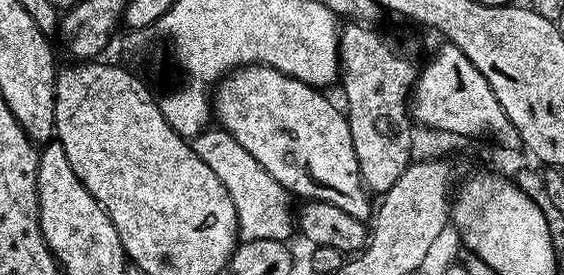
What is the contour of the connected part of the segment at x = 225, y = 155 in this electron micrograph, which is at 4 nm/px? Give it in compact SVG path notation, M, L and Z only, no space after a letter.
M205 129L202 133L195 135L190 140L194 153L210 165L211 171L226 185L226 193L230 193L230 201L234 201L234 213L236 214L236 229L239 238L245 243L250 241L270 241L279 239L281 241L291 240L294 235L294 207L290 202L290 196L230 133L223 129Z

